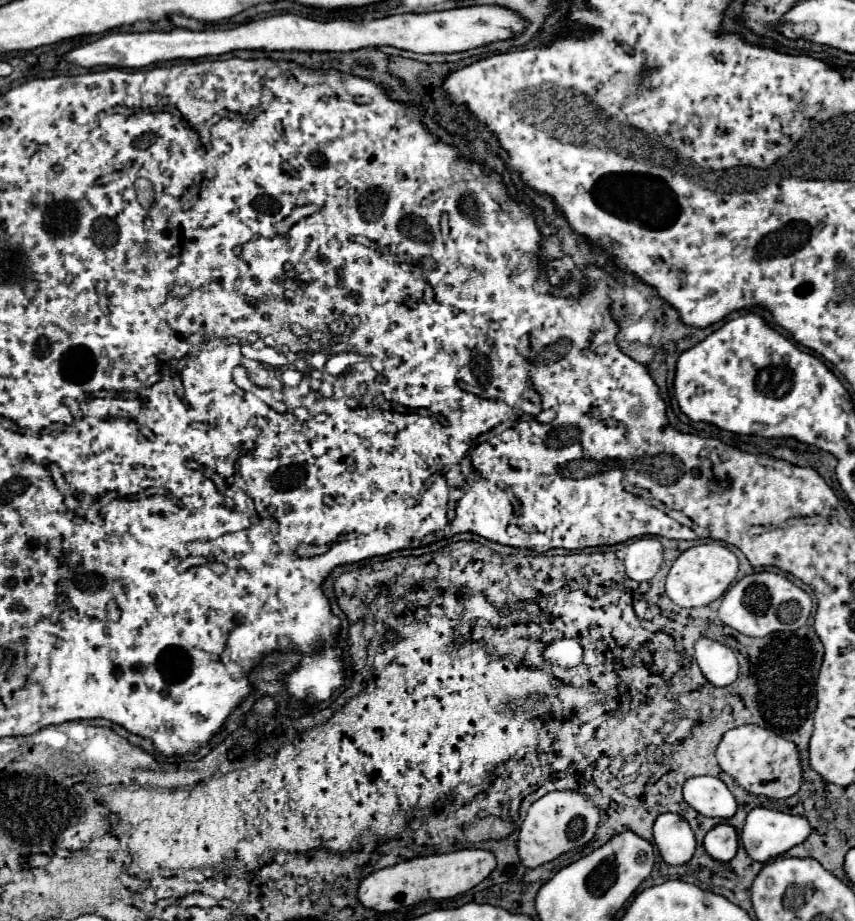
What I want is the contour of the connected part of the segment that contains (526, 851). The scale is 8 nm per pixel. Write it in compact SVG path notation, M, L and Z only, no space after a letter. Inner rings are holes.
M564 790L564 792L550 792L538 802L532 804L528 810L528 816L520 828L518 838L518 854L526 868L538 868L546 862L552 862L564 852L570 852L574 848L582 848L588 844L596 832L600 814L596 806L582 796L580 792Z

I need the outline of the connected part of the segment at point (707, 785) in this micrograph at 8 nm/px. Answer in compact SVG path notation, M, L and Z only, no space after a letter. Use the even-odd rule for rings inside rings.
M696 776L684 782L684 800L702 816L728 820L736 814L736 800L726 784L714 776Z

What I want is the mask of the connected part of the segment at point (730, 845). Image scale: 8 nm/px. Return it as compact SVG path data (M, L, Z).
M728 824L714 826L704 838L706 854L718 862L730 862L738 850L738 836L736 830Z

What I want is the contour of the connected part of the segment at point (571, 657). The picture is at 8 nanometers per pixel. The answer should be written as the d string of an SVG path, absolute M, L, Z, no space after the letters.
M556 640L546 646L544 660L548 664L558 664L562 668L578 666L582 660L582 646L576 640Z

